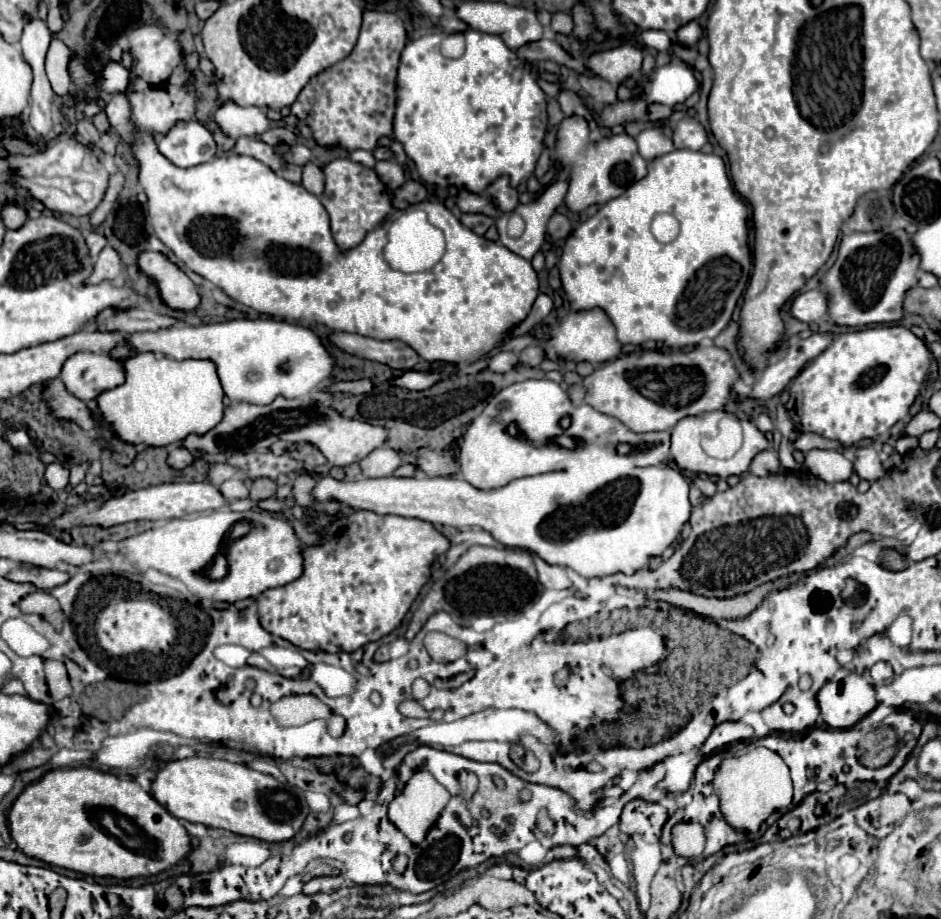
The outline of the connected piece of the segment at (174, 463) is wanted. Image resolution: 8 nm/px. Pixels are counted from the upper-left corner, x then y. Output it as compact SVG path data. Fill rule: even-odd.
M174 448L170 454L168 454L168 464L172 466L172 468L186 468L188 464L192 464L192 454L186 450L186 448Z

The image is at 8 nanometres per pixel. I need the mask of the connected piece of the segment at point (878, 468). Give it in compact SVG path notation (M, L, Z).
M860 446L854 450L854 470L868 482L876 482L886 474L874 446Z

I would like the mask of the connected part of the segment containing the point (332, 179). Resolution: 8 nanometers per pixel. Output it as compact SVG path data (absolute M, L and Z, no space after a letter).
M338 158L324 166L324 178L326 178L326 188L324 194L320 196L332 224L332 234L340 250L352 250L358 246L364 236L374 230L382 220L388 216L392 210L392 200L390 192L386 186L380 182L378 174L372 168L366 168L362 164L356 164L348 158Z

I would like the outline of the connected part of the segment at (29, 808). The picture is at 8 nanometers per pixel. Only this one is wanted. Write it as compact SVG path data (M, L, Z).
M92 768L50 770L42 780L26 786L26 790L16 798L8 822L10 834L24 854L52 866L100 878L128 880L136 876L156 876L174 868L180 858L192 850L190 832L150 792L142 790L138 782Z

